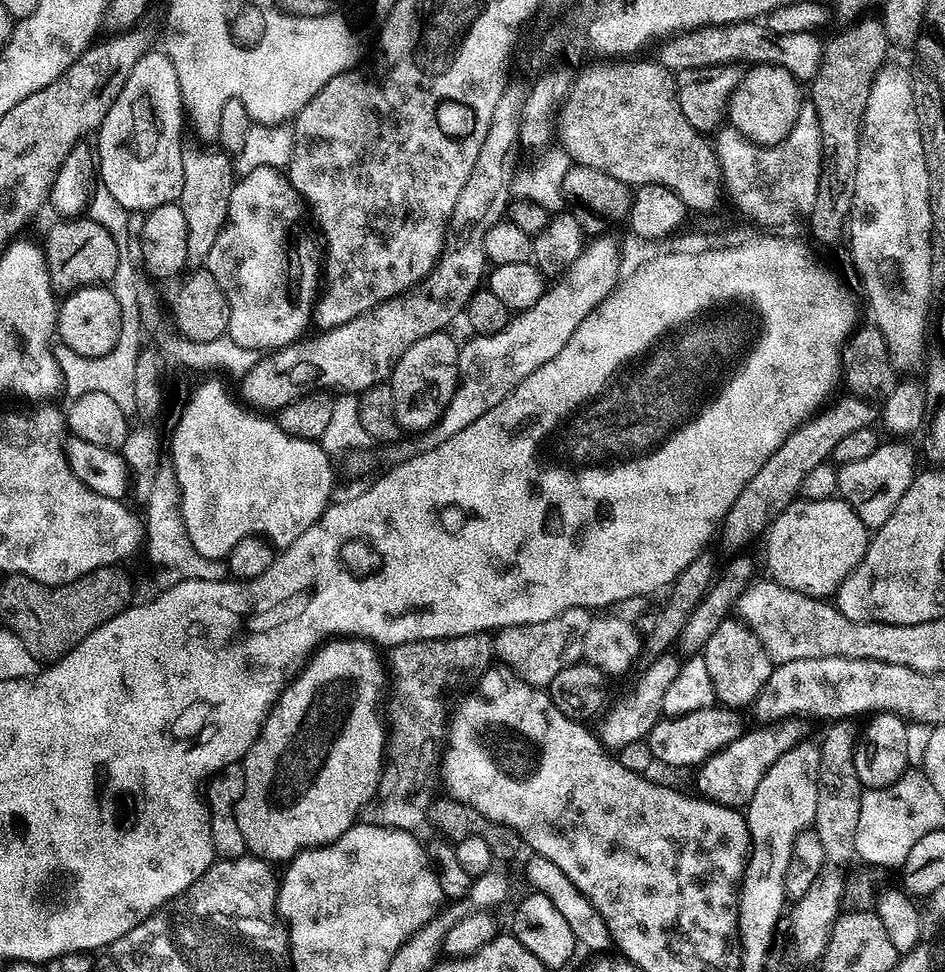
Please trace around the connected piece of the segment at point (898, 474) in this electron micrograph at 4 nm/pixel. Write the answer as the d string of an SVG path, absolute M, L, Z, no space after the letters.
M892 438L889 444L888 441L881 442L878 450L874 450L874 454L869 454L867 458L862 458L862 462L839 465L839 495L855 510L860 521L870 530L880 528L882 522L886 522L886 518L894 514L894 506L898 506L898 502L918 475L917 449L912 449L900 440L903 439Z

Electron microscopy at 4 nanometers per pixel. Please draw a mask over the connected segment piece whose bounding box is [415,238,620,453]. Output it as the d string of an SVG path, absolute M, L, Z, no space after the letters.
M610 238L592 241L584 248L577 260L567 269L560 283L545 289L535 306L517 313L498 334L472 336L460 347L460 378L454 396L440 415L439 422L417 433L415 438L422 444L422 453L436 450L449 438L473 425L478 418L498 406L542 365L561 353L562 347L573 337L574 331L617 287L620 277L620 254Z

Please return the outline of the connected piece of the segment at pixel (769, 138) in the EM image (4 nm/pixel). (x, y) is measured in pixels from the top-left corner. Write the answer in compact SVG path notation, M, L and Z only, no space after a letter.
M757 64L749 67L741 75L740 84L734 90L732 101L728 104L728 117L731 127L740 132L753 144L773 145L782 142L790 134L794 122L798 118L798 110L802 103L800 97L801 85L795 76L790 75L784 68L773 64Z

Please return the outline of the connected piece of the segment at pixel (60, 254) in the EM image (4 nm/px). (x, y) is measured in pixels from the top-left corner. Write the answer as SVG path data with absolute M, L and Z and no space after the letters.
M60 218L42 240L44 257L53 289L57 293L77 292L79 288L107 285L118 266L118 248L109 231L89 218Z

